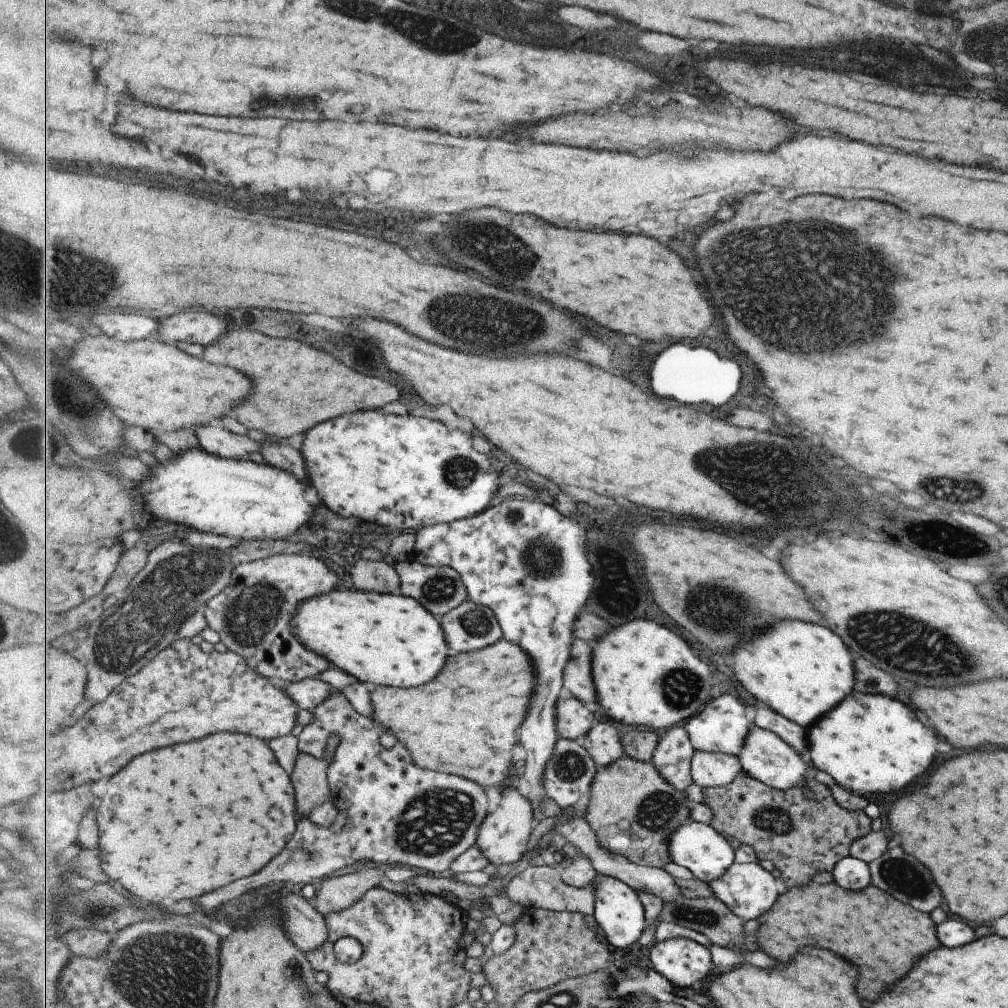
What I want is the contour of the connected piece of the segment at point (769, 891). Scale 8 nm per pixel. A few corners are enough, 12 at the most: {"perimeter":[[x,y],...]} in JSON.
{"perimeter":[[758,862],[731,864],[714,896],[745,921],[787,889]]}

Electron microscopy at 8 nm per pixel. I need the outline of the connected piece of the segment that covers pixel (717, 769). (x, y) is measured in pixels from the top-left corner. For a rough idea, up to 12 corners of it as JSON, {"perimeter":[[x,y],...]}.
{"perimeter":[[697,751],[692,779],[727,786],[743,770],[739,755]]}

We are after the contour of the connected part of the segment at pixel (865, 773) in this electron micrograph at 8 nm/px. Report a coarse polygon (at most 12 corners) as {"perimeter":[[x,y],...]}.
{"perimeter":[[851,691],[806,728],[811,766],[868,797],[935,760],[908,705]]}

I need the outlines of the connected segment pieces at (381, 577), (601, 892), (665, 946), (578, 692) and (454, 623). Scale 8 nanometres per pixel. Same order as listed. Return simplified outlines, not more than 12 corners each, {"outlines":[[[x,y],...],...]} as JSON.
{"outlines":[[[360,558],[349,570],[363,592],[401,594],[395,565]],[[599,874],[592,919],[626,951],[648,926],[638,891]],[[684,937],[656,942],[654,970],[678,988],[705,980],[709,948]],[[575,642],[565,686],[583,702],[599,701],[593,646]],[[467,600],[440,616],[452,654],[504,638],[494,610]]]}

